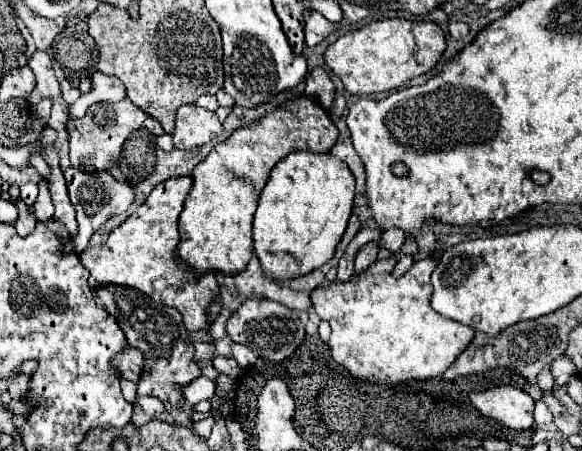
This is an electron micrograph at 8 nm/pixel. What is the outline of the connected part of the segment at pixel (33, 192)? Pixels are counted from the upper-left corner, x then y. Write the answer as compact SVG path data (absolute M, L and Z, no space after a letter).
M29 182L27 184L24 184L24 186L20 188L20 190L22 190L22 194L20 194L20 196L22 196L22 200L24 200L24 202L28 204L28 208L32 210L32 204L34 204L34 200L37 199L39 193L38 185Z

